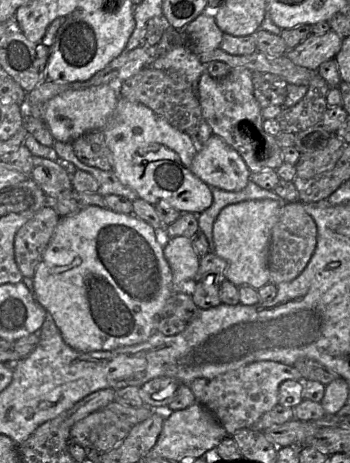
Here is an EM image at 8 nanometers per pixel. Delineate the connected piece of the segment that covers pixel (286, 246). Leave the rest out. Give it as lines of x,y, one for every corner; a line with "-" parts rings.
297,201
283,206
271,232
268,255
269,283
279,285
297,278
309,263
316,244
317,226
313,218
305,211
304,204

